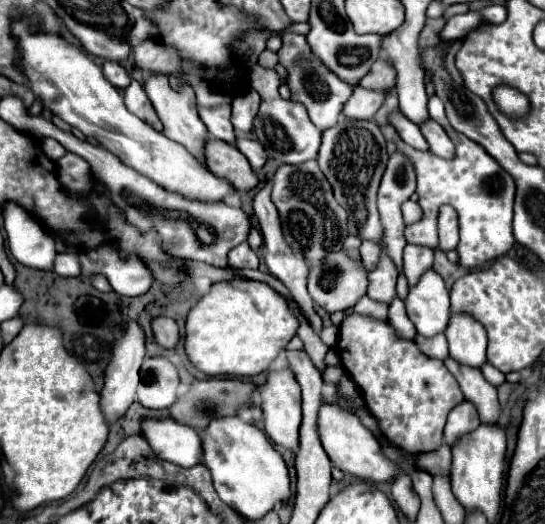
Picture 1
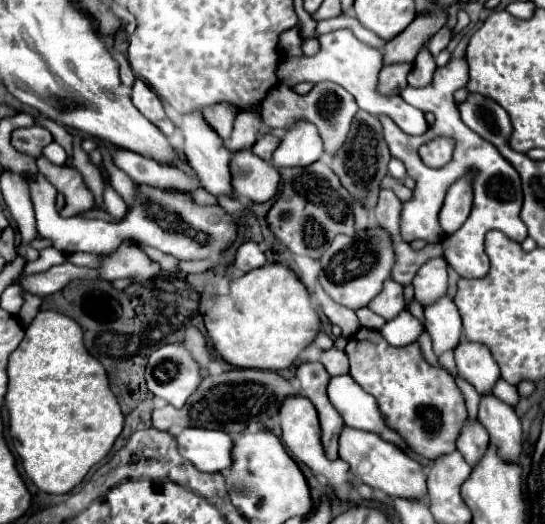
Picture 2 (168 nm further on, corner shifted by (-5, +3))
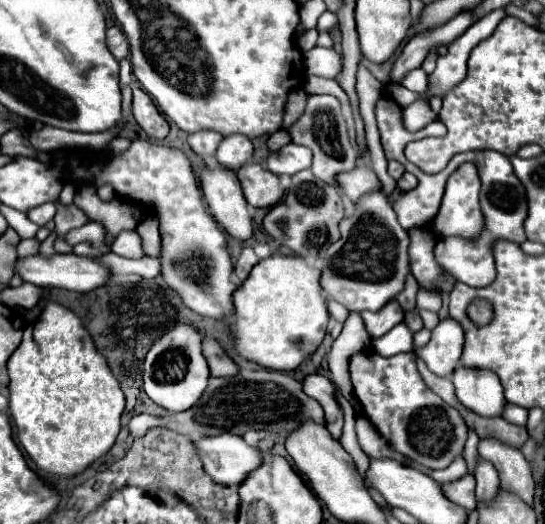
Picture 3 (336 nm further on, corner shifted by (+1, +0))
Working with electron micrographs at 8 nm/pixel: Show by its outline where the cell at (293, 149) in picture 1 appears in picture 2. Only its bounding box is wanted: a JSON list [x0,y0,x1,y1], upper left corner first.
[274,121,324,167]

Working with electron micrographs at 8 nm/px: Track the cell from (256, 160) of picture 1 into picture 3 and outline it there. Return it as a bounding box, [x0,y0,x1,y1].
[266,130,290,152]

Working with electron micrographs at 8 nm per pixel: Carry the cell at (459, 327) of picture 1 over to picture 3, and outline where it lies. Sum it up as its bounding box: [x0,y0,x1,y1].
[452,366,506,418]

